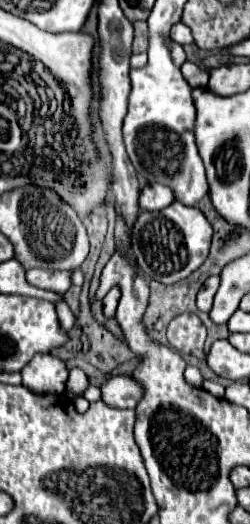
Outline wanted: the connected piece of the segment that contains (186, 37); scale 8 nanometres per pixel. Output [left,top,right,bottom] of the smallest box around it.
[172,23,194,45]

